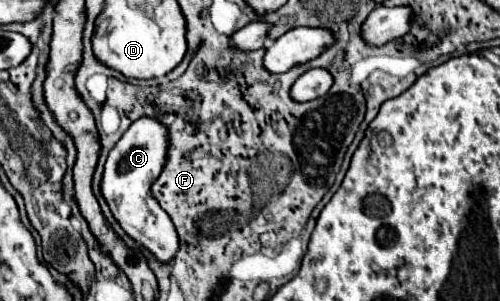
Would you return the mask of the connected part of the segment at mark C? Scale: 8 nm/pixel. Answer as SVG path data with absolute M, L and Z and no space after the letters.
M149 117L137 119L111 149L101 181L101 193L117 223L135 243L149 249L159 263L171 263L179 251L177 231L169 215L151 197L151 185L167 161L167 145L167 129L159 121Z

